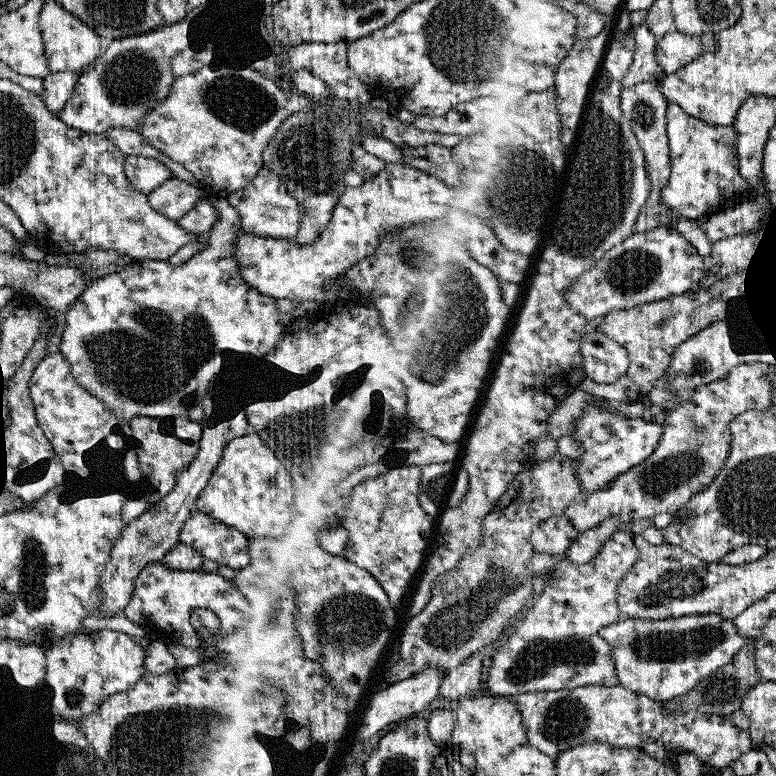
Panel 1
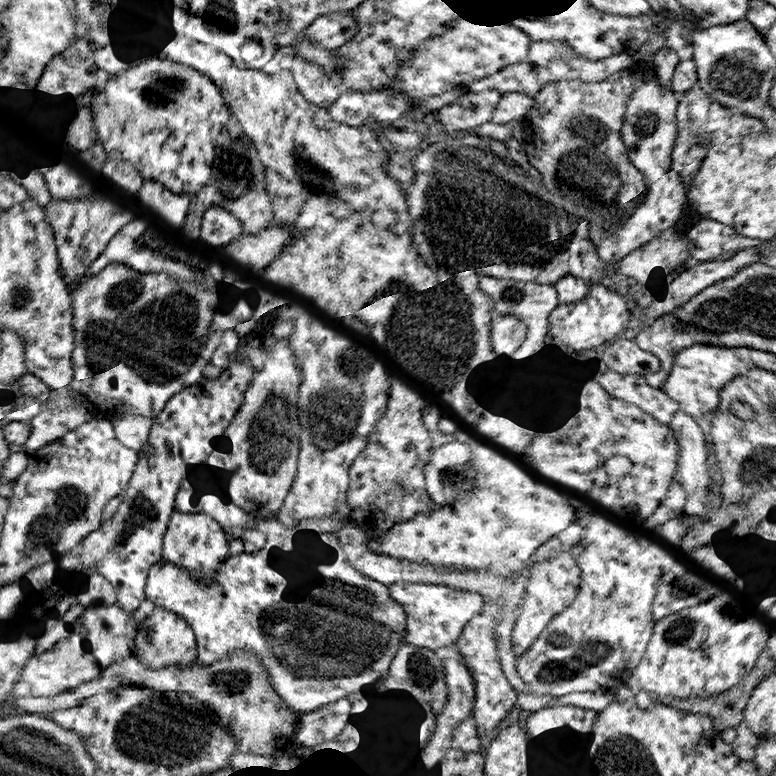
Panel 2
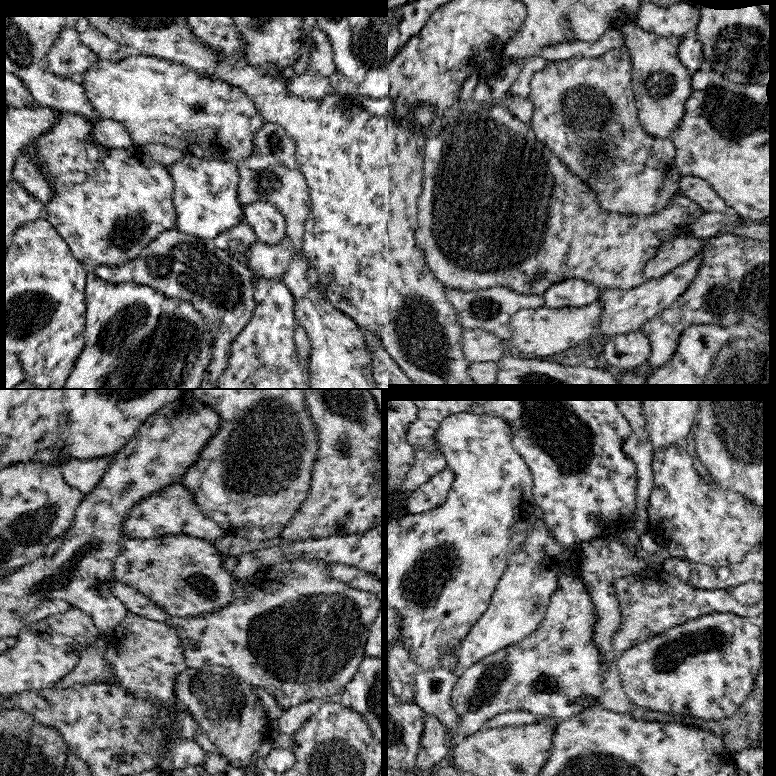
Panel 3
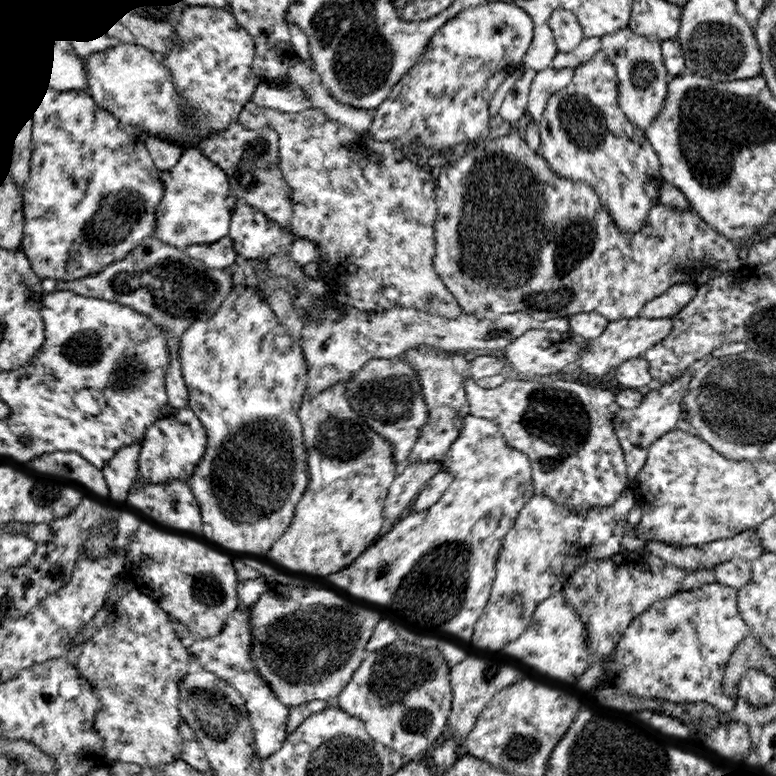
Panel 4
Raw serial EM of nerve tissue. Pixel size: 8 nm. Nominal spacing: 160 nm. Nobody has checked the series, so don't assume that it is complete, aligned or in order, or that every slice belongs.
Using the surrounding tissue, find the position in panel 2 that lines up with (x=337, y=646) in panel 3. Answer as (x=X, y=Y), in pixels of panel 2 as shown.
(x=359, y=640)

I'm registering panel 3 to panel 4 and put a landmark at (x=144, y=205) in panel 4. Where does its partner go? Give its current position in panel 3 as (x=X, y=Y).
(x=166, y=198)

